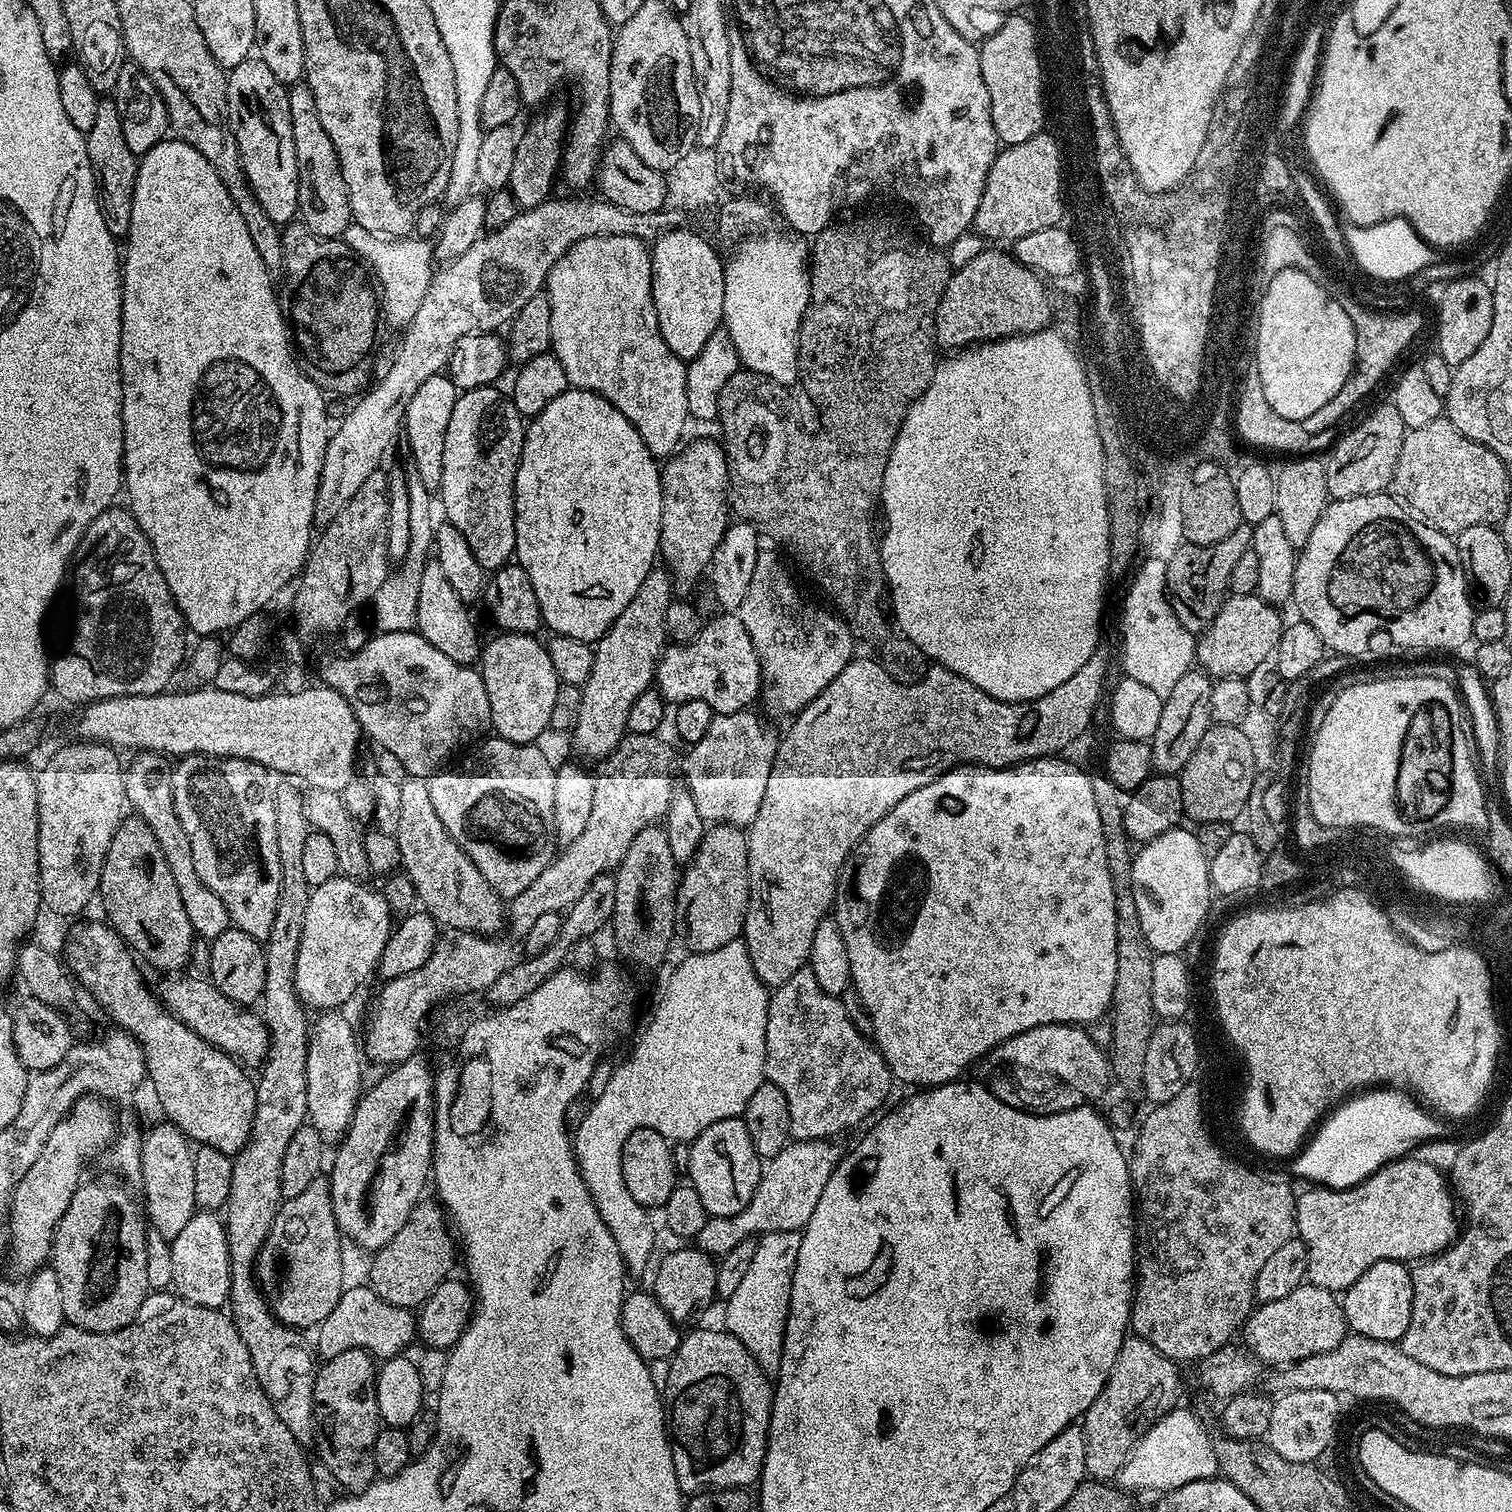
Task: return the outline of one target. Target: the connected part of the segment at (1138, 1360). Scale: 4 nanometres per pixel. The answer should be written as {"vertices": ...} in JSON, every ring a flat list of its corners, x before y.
{"vertices":[[1129,1335,1114,1358,1108,1385,1094,1398,1082,1417,1084,1470,1093,1481,1108,1482,1121,1475,1120,1435,1124,1432,1124,1415,1132,1416,1139,1408,1157,1408,1163,1414,1177,1407,1180,1396,1180,1372,1177,1361,1164,1356,1141,1336]]}

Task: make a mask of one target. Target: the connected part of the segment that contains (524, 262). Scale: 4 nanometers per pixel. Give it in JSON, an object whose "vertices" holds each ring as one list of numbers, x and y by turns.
{"vertices":[[549,198,543,204,517,211,506,226,485,231,479,240,473,241,459,256,447,261,441,272,439,269,433,275,422,306,418,306,418,314,414,314,412,323,403,329,400,349,388,373,363,393,364,404,354,405,348,417,337,428,335,425,328,437,312,515,317,525,335,521,342,506,354,498,371,471,370,456,376,460,383,458,408,400,414,398,426,378,445,371,452,347,462,338,488,334,500,330,496,328,504,323,515,321,526,302,541,295,549,270,571,244,582,238,605,235,606,204,603,199,595,199]]}

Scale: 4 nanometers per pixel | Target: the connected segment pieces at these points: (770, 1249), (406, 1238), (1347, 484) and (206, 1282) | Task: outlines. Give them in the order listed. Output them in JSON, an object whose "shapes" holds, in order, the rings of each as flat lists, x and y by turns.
{"shapes":[[[765,1232,759,1237,754,1262,734,1294,726,1298,723,1327,758,1362,763,1372,774,1374,774,1362,782,1362,784,1331,790,1310,794,1266,798,1262,800,1232]],[[424,1198,413,1205,407,1222,398,1230,398,1234,394,1234,394,1238,390,1238,390,1242,371,1257,370,1287,383,1300,396,1306,415,1309,423,1305,432,1291,449,1279,451,1272,448,1271,452,1268,454,1236,446,1223,441,1205,435,1199,432,1200]],[[1385,402,1381,408,1374,409,1357,428,1350,429,1333,446,1332,453,1326,456,1324,470,1329,497,1345,500,1383,493,1392,483,1405,431,1402,414,1398,414,1395,404,1391,402]],[[194,1218,170,1241,172,1248,172,1284,175,1295,189,1304,223,1309,228,1303,230,1264,228,1262,228,1234,223,1223]]]}

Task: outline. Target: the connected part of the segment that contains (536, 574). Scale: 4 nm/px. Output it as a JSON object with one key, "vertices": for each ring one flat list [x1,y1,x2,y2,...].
{"vertices":[[569,387,567,392,558,394,554,402,550,402,538,415,527,421,514,486,514,498,516,499,516,551,514,556,526,570,526,574,530,574,530,582,538,598,541,621,547,627,549,624,555,635,595,642,608,633,609,628,616,623,618,614,622,614,622,610,626,610,626,606,638,594,646,574,650,574,657,563,660,550,662,498,664,497,660,486,661,471,657,457,652,456,650,450,646,450,636,425,631,424,609,400,602,398,596,392,586,392,582,388]]}

